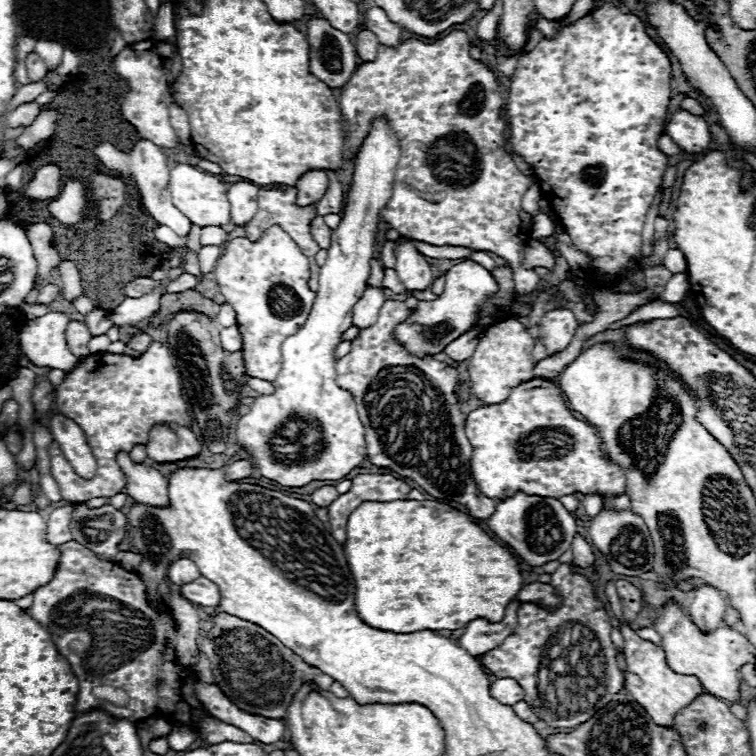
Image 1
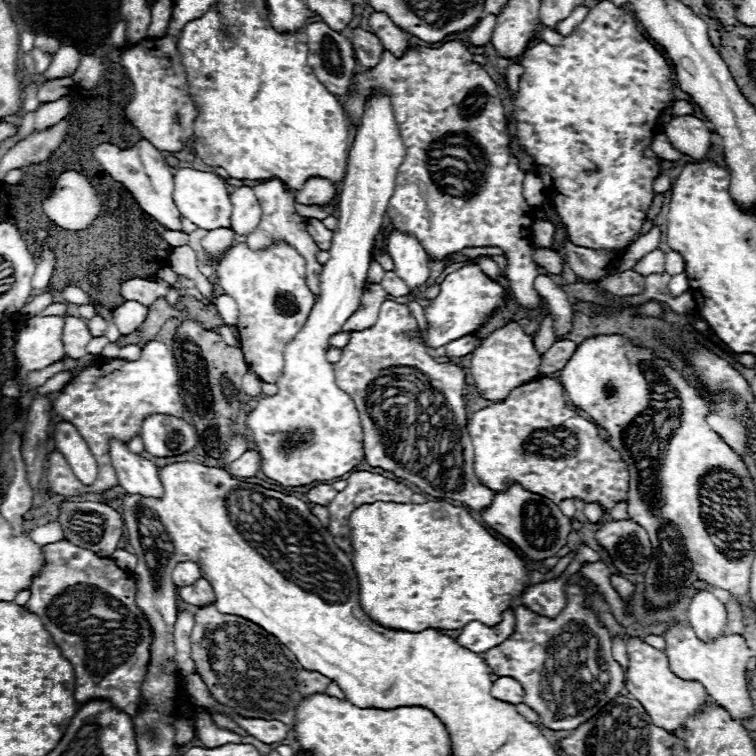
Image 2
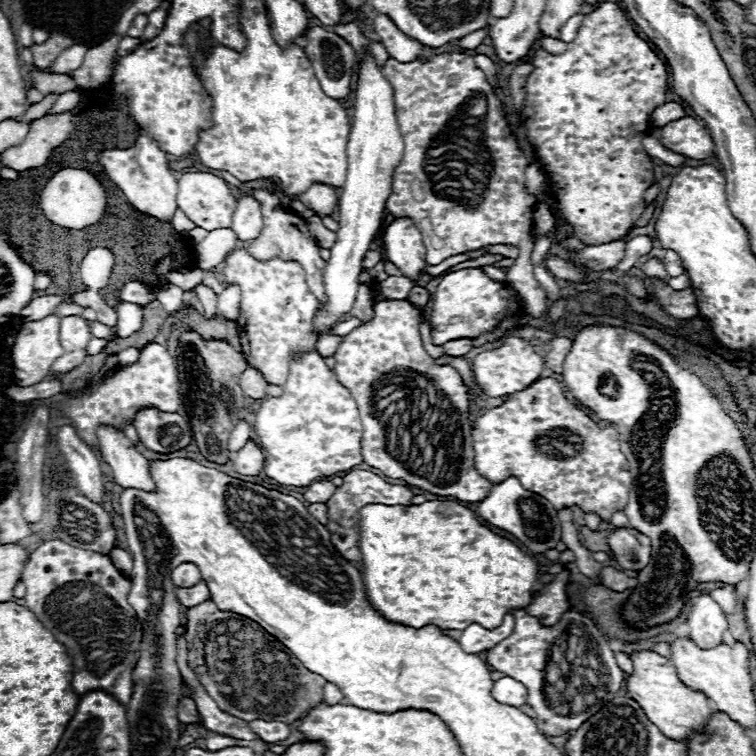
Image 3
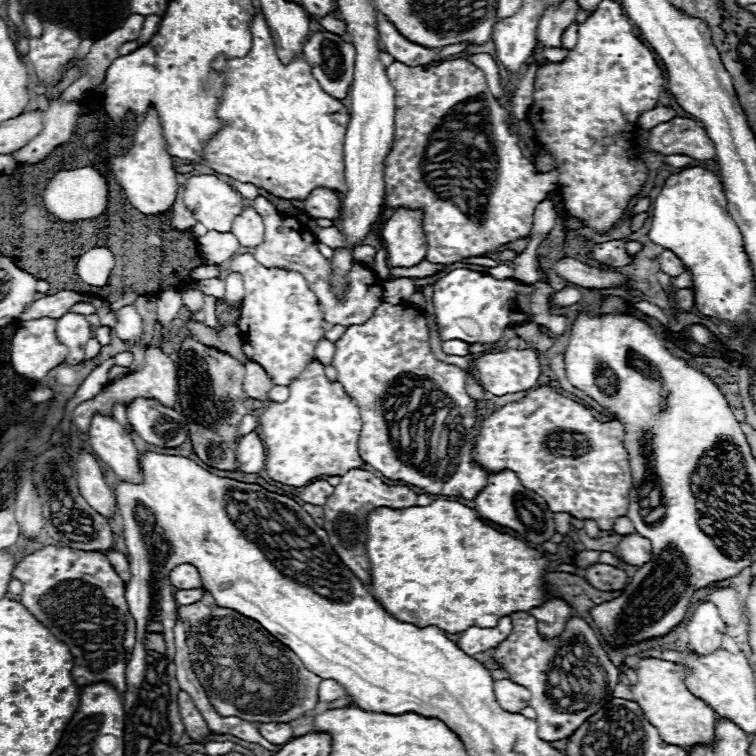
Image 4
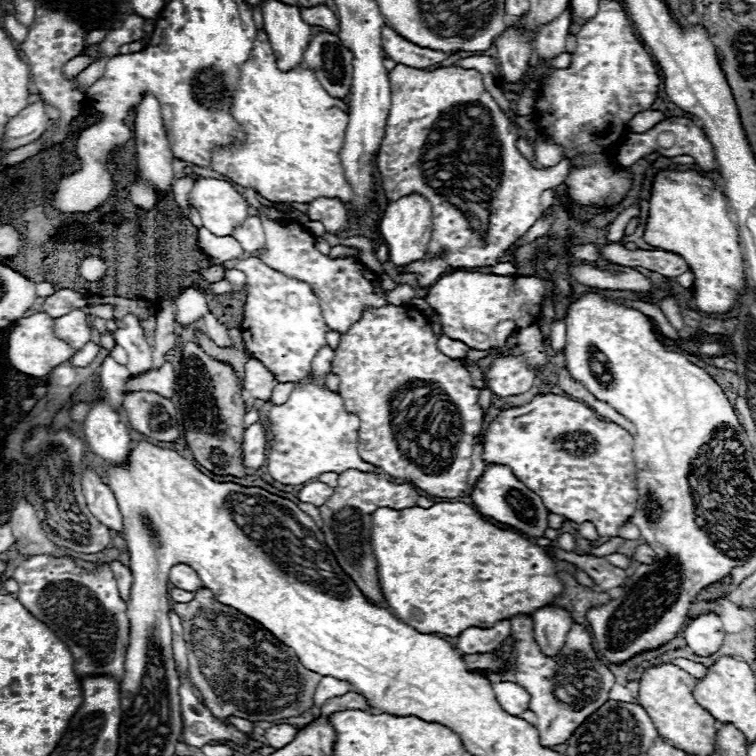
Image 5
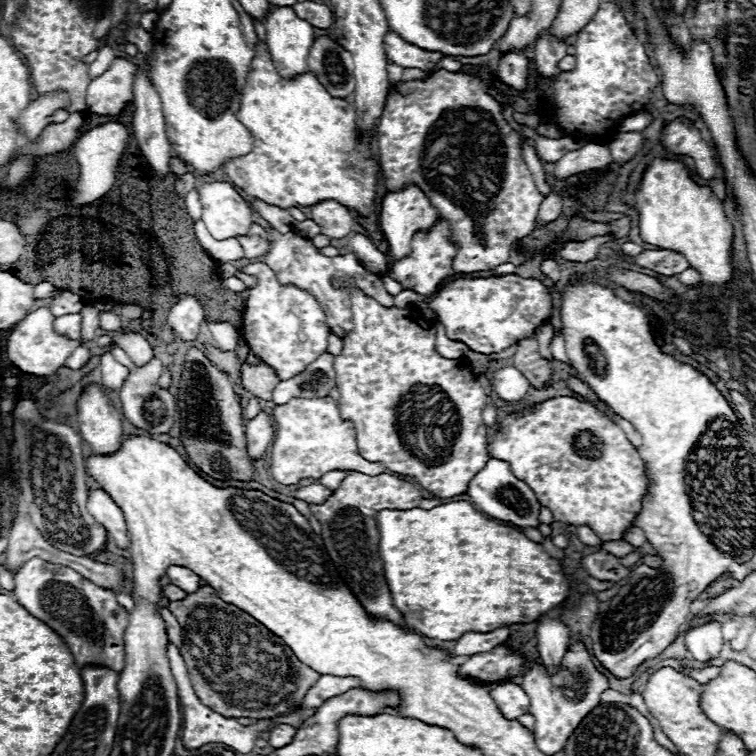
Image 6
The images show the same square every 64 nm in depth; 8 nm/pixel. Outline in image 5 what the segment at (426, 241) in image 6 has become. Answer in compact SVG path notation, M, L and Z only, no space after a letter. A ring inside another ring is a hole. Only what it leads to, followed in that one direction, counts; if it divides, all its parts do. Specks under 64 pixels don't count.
M436 258L436 260L418 260L418 262L412 262L412 264L404 266L404 268L406 268L406 272L416 274L420 286L430 286L430 284L434 284L442 274L446 274L450 266L448 266L444 260Z

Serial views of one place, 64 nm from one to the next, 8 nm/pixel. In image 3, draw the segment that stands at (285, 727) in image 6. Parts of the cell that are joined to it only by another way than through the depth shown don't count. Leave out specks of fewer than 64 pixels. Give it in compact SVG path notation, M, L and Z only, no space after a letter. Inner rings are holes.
M252 720L248 722L250 730L260 736L260 740L268 744L276 744L290 736L290 726L284 722L266 722L266 720Z

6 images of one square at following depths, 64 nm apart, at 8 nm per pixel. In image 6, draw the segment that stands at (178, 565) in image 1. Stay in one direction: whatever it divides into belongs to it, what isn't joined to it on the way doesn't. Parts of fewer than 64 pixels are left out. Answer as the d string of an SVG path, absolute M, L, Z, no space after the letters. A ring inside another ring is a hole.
M170 566L166 574L168 574L172 584L176 584L178 588L182 588L188 594L196 592L204 584L202 578L196 572L192 572L190 568L186 568L186 566Z

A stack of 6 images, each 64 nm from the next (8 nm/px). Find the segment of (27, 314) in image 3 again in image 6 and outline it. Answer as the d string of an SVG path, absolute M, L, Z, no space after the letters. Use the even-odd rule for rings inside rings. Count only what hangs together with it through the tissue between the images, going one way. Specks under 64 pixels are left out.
M60 290L52 302L50 302L50 312L54 316L64 316L64 314L72 314L72 312L80 312L82 310L82 298L78 294L72 294L68 290Z

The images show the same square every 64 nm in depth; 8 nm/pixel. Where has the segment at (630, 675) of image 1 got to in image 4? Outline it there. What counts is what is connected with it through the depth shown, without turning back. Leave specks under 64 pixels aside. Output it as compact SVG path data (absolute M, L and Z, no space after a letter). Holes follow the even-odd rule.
M642 658L638 662L636 670L636 684L632 686L632 696L644 708L644 714L648 716L648 722L654 724L662 736L664 742L678 744L678 746L696 746L704 744L710 746L714 740L714 722L716 722L716 712L704 704L698 696L694 696L686 686L684 686L684 670L668 660L658 660L658 658Z

